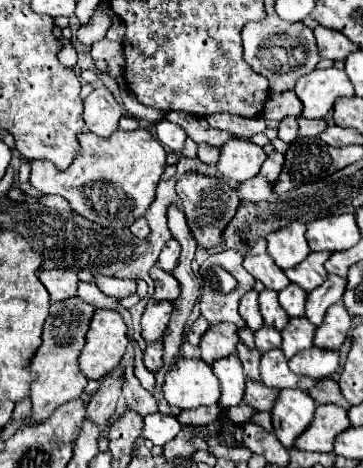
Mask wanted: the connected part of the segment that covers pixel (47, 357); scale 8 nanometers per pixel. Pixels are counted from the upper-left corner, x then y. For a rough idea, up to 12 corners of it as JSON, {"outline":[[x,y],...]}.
{"outline":[[50,304],[30,368],[34,422],[80,398],[78,356],[96,310]]}

